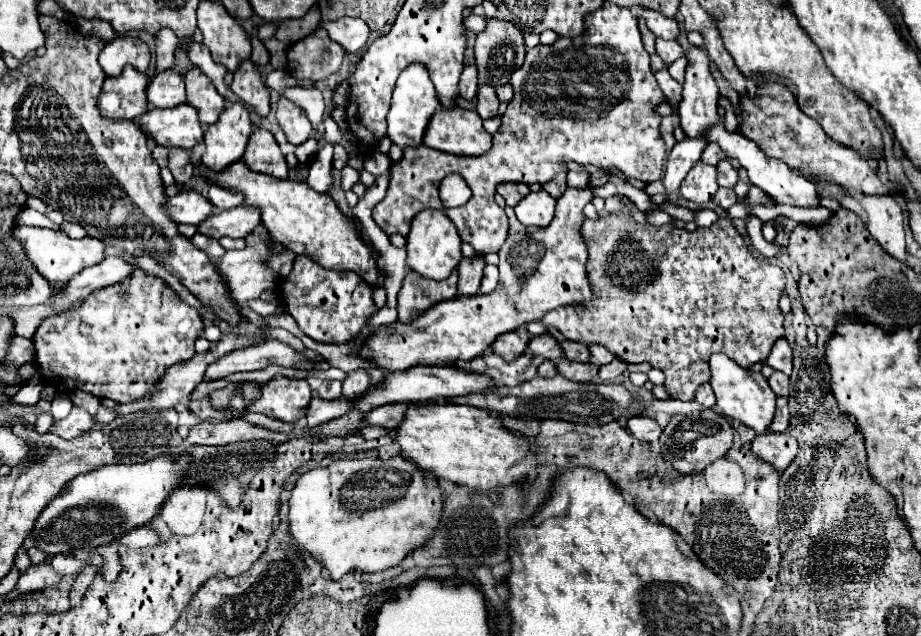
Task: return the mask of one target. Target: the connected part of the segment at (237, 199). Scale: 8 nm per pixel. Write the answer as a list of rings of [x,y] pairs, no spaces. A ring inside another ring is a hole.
[[[210,186],[208,200],[214,206],[214,210],[228,210],[228,208],[236,208],[242,204],[242,194],[220,188],[220,186]]]

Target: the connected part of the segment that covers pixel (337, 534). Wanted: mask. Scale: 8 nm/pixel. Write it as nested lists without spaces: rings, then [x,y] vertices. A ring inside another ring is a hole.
[[[392,456],[388,460],[362,458],[362,460],[334,460],[324,468],[312,468],[304,472],[288,500],[288,526],[294,542],[314,556],[332,580],[340,580],[352,570],[360,572],[382,572],[390,566],[400,564],[400,560],[414,548],[422,546],[438,526],[442,512],[442,492],[436,484],[434,474],[416,468],[402,456]]]

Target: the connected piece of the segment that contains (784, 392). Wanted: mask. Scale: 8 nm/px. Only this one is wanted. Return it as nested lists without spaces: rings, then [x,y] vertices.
[[[774,372],[770,378],[770,388],[776,396],[788,396],[788,376],[782,374],[782,372]]]

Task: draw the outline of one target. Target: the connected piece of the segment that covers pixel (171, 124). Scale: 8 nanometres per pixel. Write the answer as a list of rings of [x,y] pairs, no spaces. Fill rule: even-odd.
[[[178,104],[178,108],[168,110],[154,108],[140,116],[140,128],[162,146],[178,146],[186,150],[200,144],[204,136],[198,110],[190,104]]]

